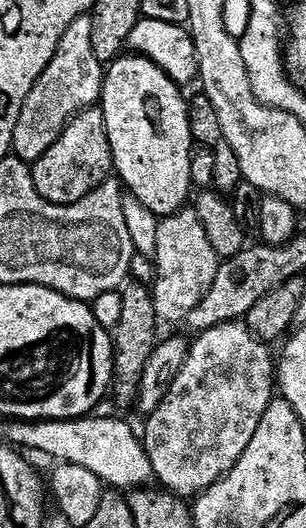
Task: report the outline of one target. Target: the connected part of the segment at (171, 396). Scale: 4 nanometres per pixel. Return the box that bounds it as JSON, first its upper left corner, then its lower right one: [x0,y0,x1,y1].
[142,321,274,497]

